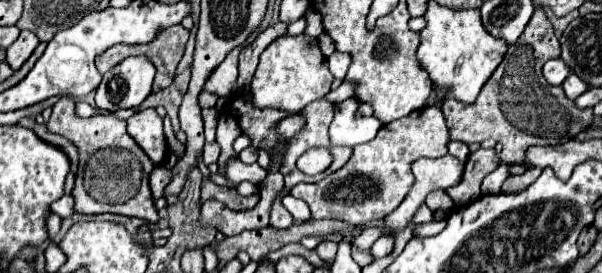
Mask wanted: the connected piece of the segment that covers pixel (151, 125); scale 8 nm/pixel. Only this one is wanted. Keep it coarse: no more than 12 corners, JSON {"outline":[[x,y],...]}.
{"outline":[[156,109],[128,121],[130,137],[154,165],[162,165],[168,143]]}

